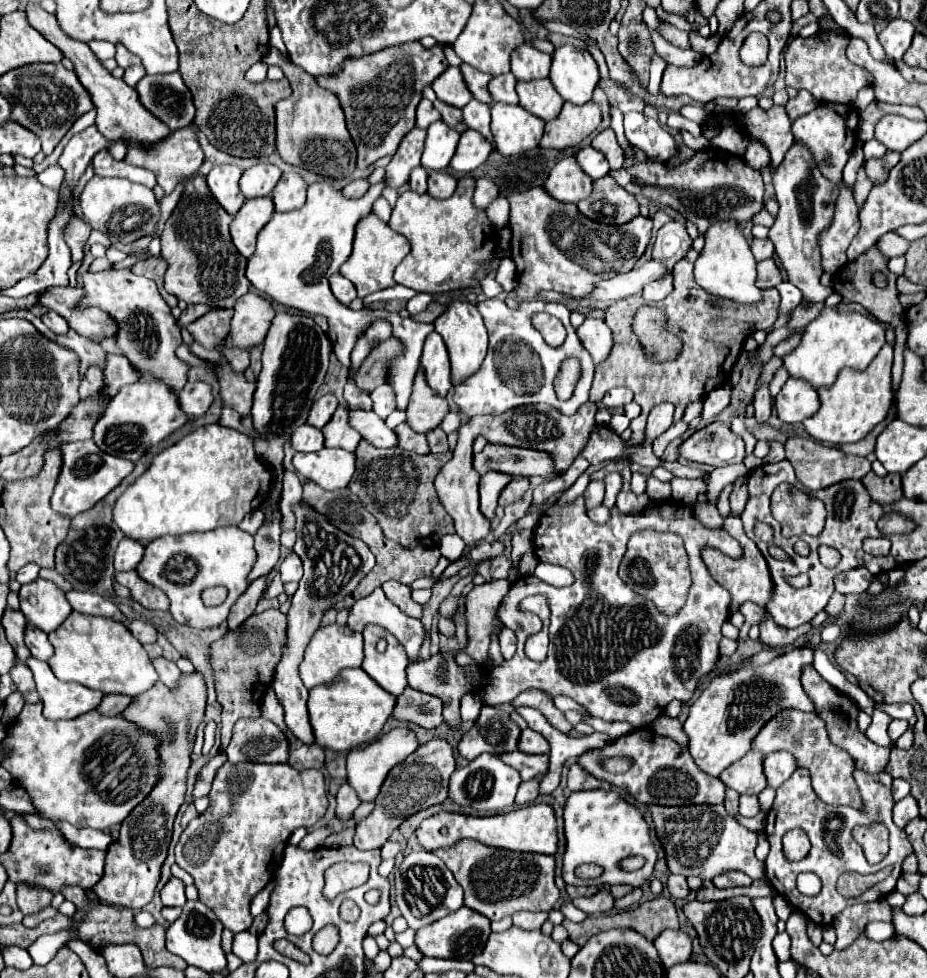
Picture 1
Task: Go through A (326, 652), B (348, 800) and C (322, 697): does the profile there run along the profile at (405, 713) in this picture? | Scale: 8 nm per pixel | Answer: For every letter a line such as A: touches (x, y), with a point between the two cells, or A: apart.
A: apart
B: apart
C: touches (394, 706)

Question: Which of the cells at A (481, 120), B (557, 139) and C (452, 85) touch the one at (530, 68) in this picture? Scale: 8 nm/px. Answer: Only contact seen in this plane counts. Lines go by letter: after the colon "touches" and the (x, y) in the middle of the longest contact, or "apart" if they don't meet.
A: apart
B: apart
C: apart

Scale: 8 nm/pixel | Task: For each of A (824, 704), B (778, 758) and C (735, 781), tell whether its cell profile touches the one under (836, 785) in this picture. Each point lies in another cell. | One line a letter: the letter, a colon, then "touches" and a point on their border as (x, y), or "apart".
A: touches (833, 742)
B: touches (789, 752)
C: touches (759, 750)

